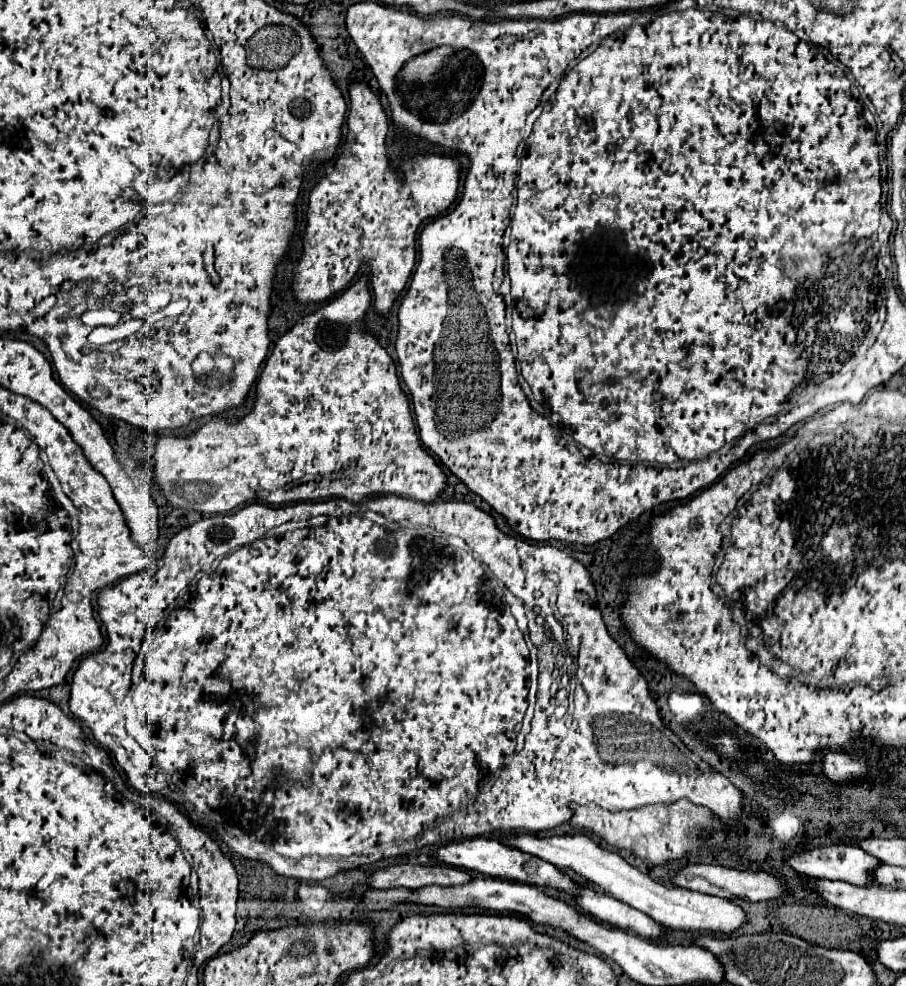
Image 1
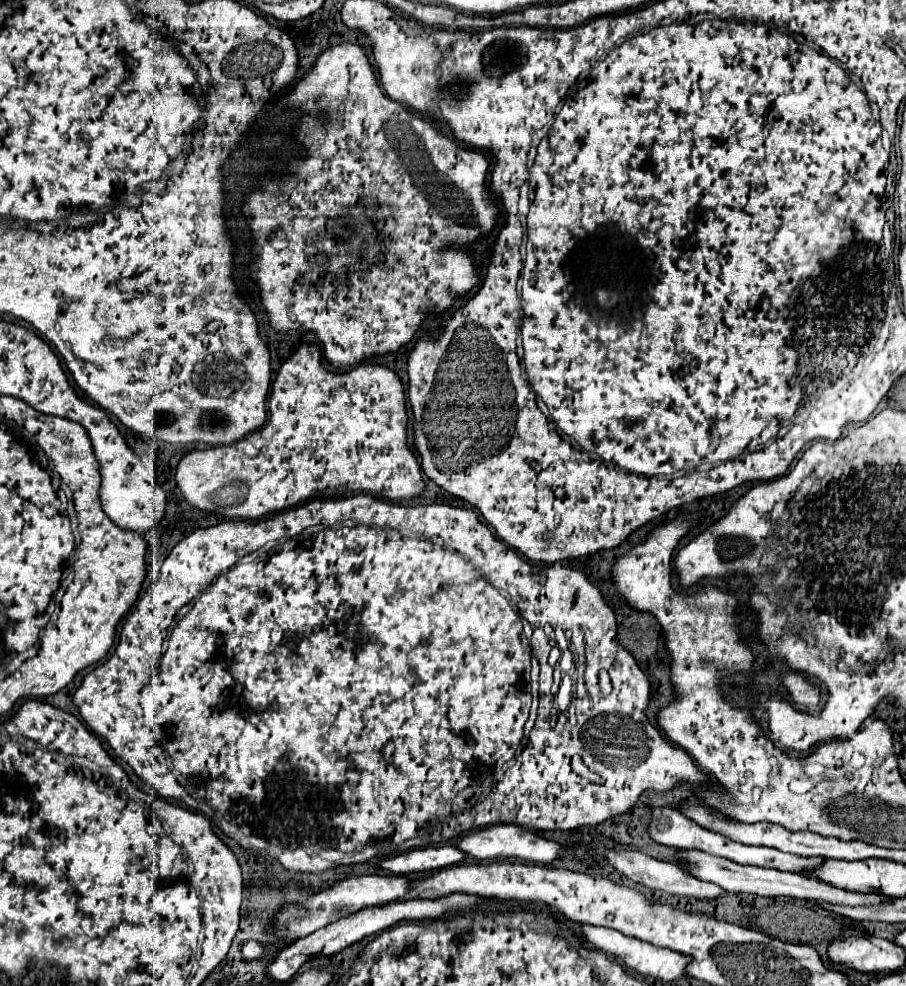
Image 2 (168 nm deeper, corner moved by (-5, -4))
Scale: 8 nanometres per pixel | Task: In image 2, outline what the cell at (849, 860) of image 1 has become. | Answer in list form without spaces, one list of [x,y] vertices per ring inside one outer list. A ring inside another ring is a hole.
[[[661,806],[661,808],[651,810],[651,822],[647,826],[647,834],[649,834],[649,838],[653,842],[663,844],[663,846],[671,846],[671,848],[679,848],[679,850],[701,850],[701,852],[707,852],[707,854],[729,858],[729,860],[739,862],[739,864],[763,866],[763,868],[775,868],[775,870],[803,872],[803,870],[819,868],[819,864],[823,862],[823,858],[819,858],[819,860],[803,860],[801,856],[787,856],[783,852],[775,852],[775,848],[759,848],[759,846],[747,846],[747,844],[733,842],[727,836],[721,836],[719,832],[711,832],[711,830],[695,824],[693,820],[685,818],[679,810],[669,808],[669,806]]]

